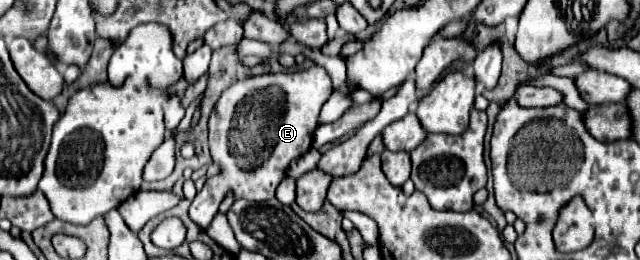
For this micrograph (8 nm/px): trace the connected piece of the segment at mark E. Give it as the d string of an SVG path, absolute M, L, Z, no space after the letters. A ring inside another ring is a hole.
M310 66L300 72L262 74L224 90L208 122L210 152L214 162L220 162L222 172L220 176L208 178L204 188L196 194L190 204L190 218L206 228L228 190L232 190L236 198L256 202L274 198L286 166L310 150L320 108L330 94L332 82L322 66Z

